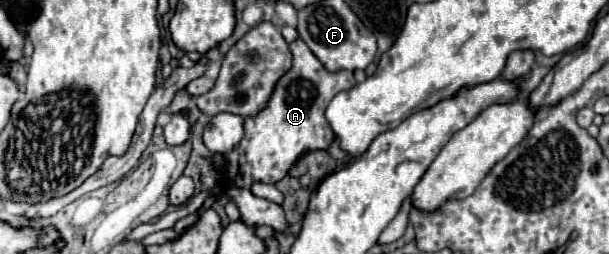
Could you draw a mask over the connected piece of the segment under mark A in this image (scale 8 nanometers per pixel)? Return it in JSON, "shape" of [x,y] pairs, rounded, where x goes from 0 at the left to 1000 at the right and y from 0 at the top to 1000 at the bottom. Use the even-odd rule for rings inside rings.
{"shape":[[[484,154],[475,193],[481,209],[481,264],[458,311],[442,413],[425,453],[402,461],[399,555],[369,610],[369,689],[379,705],[376,720],[383,736],[409,744],[419,713],[455,720],[494,610],[517,587],[537,587],[550,547],[534,476],[534,421],[553,366],[583,335],[580,287],[537,280],[494,154]]]}

